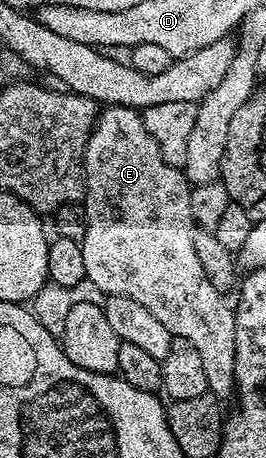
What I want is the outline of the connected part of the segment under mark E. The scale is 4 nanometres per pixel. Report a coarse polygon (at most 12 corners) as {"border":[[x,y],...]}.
{"border":[[137,108],[84,157],[86,280],[135,296],[235,391],[234,308],[208,282],[191,183]]}

